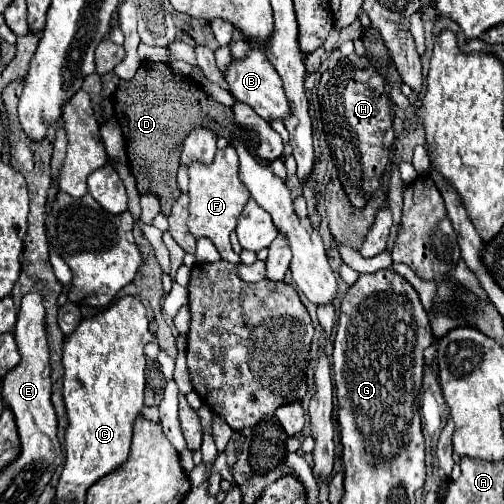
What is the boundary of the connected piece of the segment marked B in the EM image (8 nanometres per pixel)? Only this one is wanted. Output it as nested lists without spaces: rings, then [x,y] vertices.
[[[254,48],[244,60],[232,60],[232,64],[226,70],[226,82],[230,86],[232,96],[238,102],[248,104],[266,122],[272,122],[272,120],[282,120],[284,122],[290,116],[290,104],[286,100],[282,80],[278,76],[278,72],[270,66],[270,62],[268,62],[268,58],[262,50]]]

